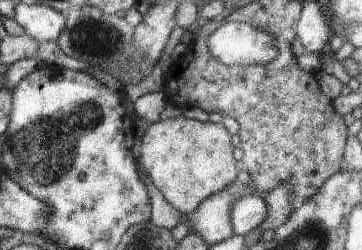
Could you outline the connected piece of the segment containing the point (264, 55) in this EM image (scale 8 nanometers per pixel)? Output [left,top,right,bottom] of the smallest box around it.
[207,22,278,65]

